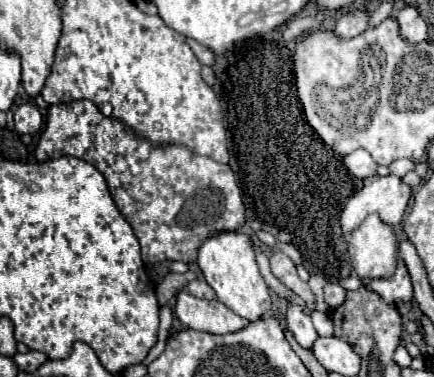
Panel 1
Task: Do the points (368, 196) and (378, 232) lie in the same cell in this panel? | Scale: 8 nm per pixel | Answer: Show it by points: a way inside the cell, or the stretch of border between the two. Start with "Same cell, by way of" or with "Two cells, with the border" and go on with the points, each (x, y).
Two cells, with the border (346, 236), (349, 236), (370, 214), (379, 214), (379, 217), (381, 217), (382, 222), (385, 222), (387, 223), (387, 225), (394, 226), (396, 228)

